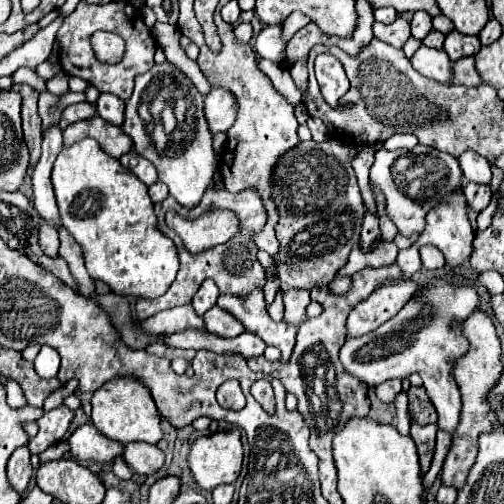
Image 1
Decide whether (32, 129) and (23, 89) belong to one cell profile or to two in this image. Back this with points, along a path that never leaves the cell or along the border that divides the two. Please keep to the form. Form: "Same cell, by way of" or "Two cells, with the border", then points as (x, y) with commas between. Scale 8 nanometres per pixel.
Same cell, by way of (33, 120)

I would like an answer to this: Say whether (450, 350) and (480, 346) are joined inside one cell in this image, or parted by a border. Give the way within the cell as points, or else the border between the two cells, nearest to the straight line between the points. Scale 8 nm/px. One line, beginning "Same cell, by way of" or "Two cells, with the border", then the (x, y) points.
Two cells, with the border (462, 404), (459, 385), (453, 376), (454, 365), (460, 357), (463, 357), (470, 350), (470, 342), (462, 333), (464, 323), (476, 311), (480, 311)

